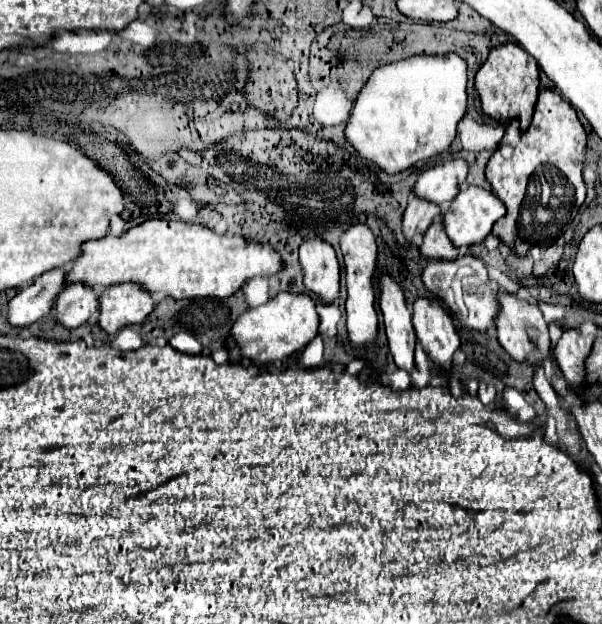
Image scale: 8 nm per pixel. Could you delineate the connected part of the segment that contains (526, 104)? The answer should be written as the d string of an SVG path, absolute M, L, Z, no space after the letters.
M506 42L498 48L490 50L488 60L476 74L476 90L482 100L482 110L494 120L520 120L522 130L530 126L532 112L538 100L538 62L518 44Z

